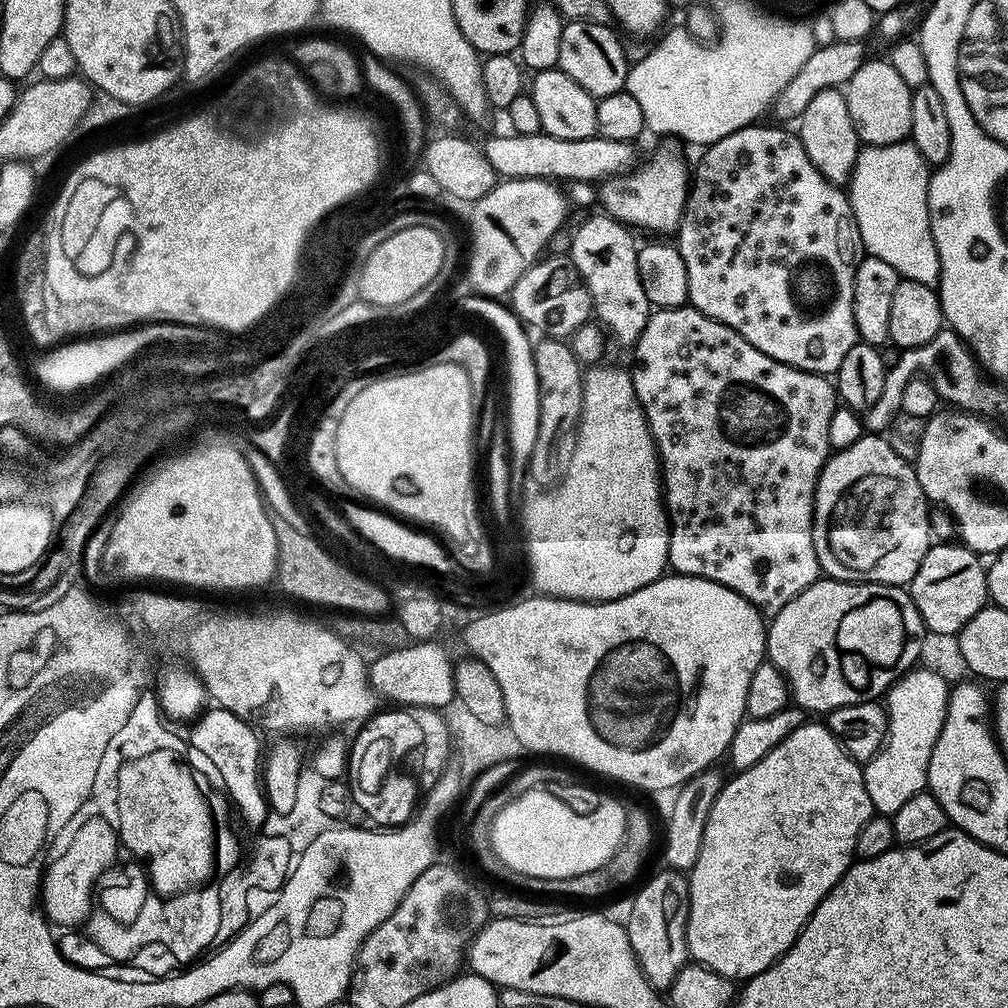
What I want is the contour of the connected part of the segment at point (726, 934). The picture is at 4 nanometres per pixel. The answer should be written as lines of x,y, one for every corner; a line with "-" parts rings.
806,722
798,731
790,734
790,738
786,738
770,754
766,754
762,762
758,762
750,770
733,775
733,780
729,779
725,783
716,804
711,807
702,854
690,873
692,905
688,908
688,950
695,963
730,981
747,982
773,968
776,961
792,949
792,945
812,919
812,915
820,909
821,902
834,891
841,878
852,867
857,859
856,848
859,845
860,836
865,826
873,820
874,809
870,794
867,793
867,786
864,785
864,773
865,769
852,759
852,755
844,749
840,739
828,727
823,723

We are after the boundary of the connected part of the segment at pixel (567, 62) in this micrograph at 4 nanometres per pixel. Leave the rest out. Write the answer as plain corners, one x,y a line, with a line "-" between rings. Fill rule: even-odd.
574,20
563,25
561,34
559,71
574,78
574,82
578,82
578,86
596,97
597,101
610,98
628,87
630,59
624,53
619,38
610,29
608,24

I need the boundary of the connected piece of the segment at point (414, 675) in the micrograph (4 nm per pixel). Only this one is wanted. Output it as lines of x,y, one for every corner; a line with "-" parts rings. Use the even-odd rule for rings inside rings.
413,643
406,649
385,651
380,661
370,668
370,683
377,697
408,704
409,709
424,707
445,710
457,699
453,661
444,657
439,643

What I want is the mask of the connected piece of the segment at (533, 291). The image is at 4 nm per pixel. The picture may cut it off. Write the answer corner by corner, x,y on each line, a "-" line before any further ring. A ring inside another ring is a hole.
567,255
556,256
553,260
544,258
533,265
514,286
510,295
510,307
529,329
535,330
537,328
538,331
545,332
543,335
548,338
571,338
594,316
592,296
585,288
584,281
580,279
580,271
576,269
575,264

